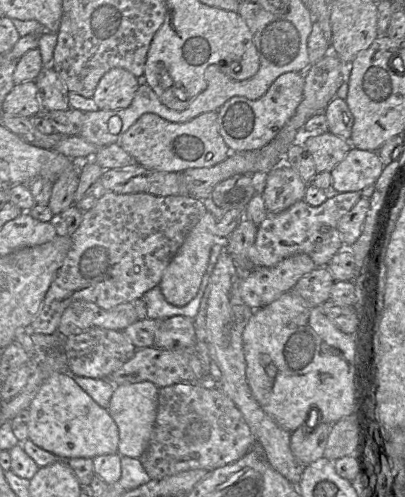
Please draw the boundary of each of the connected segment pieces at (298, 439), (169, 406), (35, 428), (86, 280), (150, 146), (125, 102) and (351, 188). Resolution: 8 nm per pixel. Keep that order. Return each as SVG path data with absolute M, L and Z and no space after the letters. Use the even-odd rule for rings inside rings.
M308 417L302 425L291 433L290 437L291 452L302 467L307 466L320 458L324 458L324 450L332 429L331 424L319 422L318 420L317 426L313 430L309 430L306 426L307 420Z
M175 384L159 389L156 420L150 443L139 460L152 480L160 480L178 473L203 469L213 471L234 463L246 455L256 445L255 438L240 410L234 402L219 388L212 384ZM202 418L210 426L210 435L206 440L192 440L186 434L188 425L195 419Z
M53 373L31 401L28 412L28 440L59 460L90 458L118 451L118 427L107 409L99 406L73 379L71 373Z
M97 190L96 203L90 210L83 212L81 223L71 236L71 248L56 272L38 314L28 328L30 333L56 333L64 310L75 301L91 302L103 310L109 310L119 304L141 299L147 291L159 286L165 269L206 211L202 200L189 196L119 194Z
M206 112L182 123L167 121L154 113L145 113L124 133L118 144L138 165L174 173L212 167L231 152L219 131L217 112Z
M113 68L99 81L93 101L99 110L121 110L130 106L140 84L138 78L123 68Z
M352 147L345 158L331 170L331 192L360 192L374 185L384 165L377 151Z

